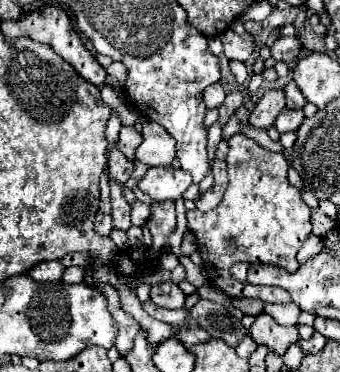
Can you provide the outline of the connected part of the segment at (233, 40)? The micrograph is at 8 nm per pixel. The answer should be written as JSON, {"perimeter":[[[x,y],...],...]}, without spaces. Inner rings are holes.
{"perimeter":[[[221,32],[219,34],[221,42],[223,42],[223,54],[229,58],[229,60],[239,60],[239,62],[245,62],[247,58],[251,58],[253,50],[255,50],[255,42],[253,42],[253,36],[251,34],[227,34],[227,32]]]}

